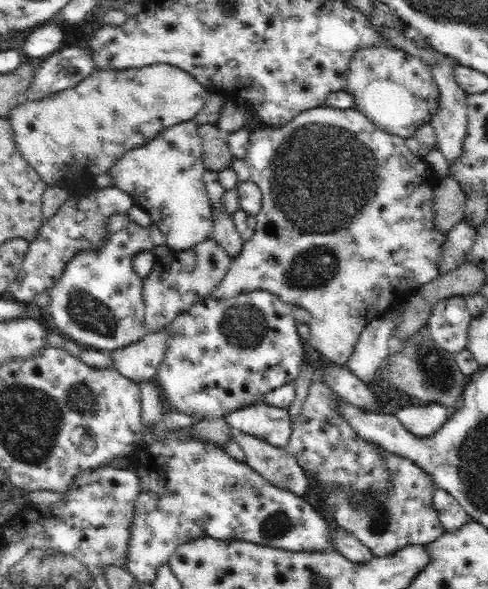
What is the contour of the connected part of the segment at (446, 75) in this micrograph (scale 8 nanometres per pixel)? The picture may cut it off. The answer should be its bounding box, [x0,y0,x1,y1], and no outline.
[429,57,468,165]

